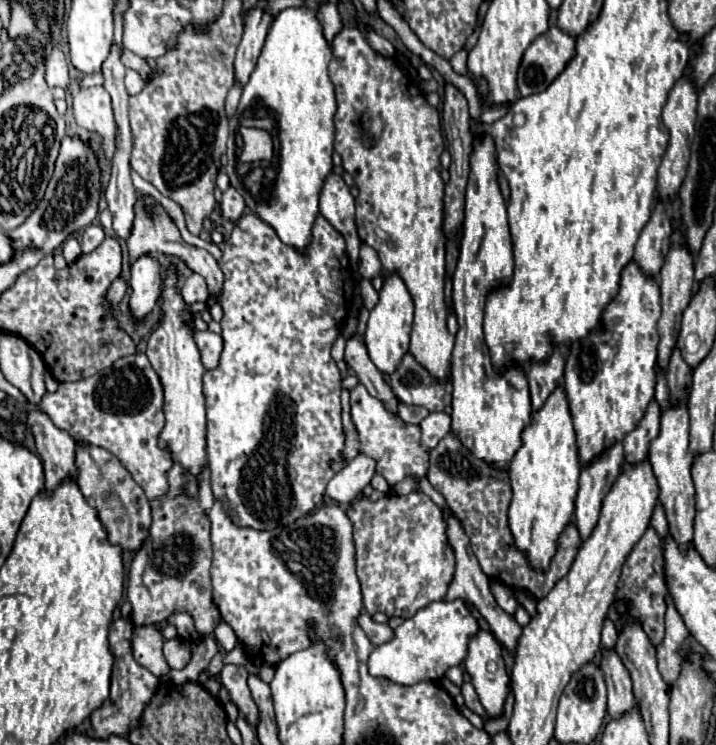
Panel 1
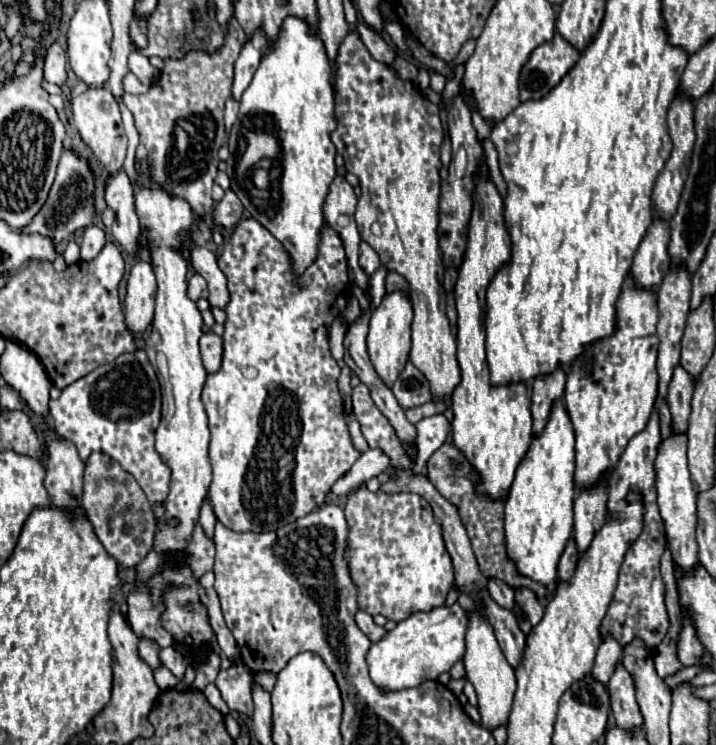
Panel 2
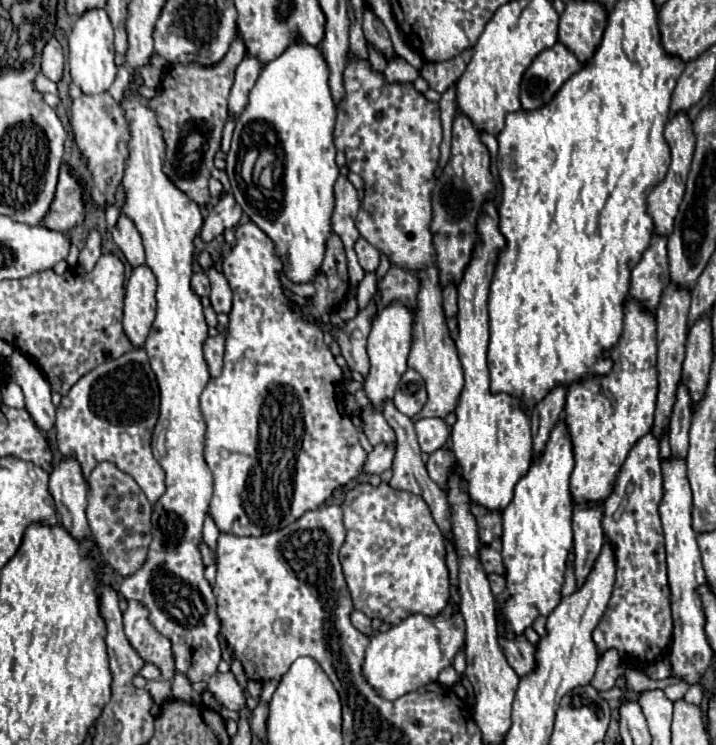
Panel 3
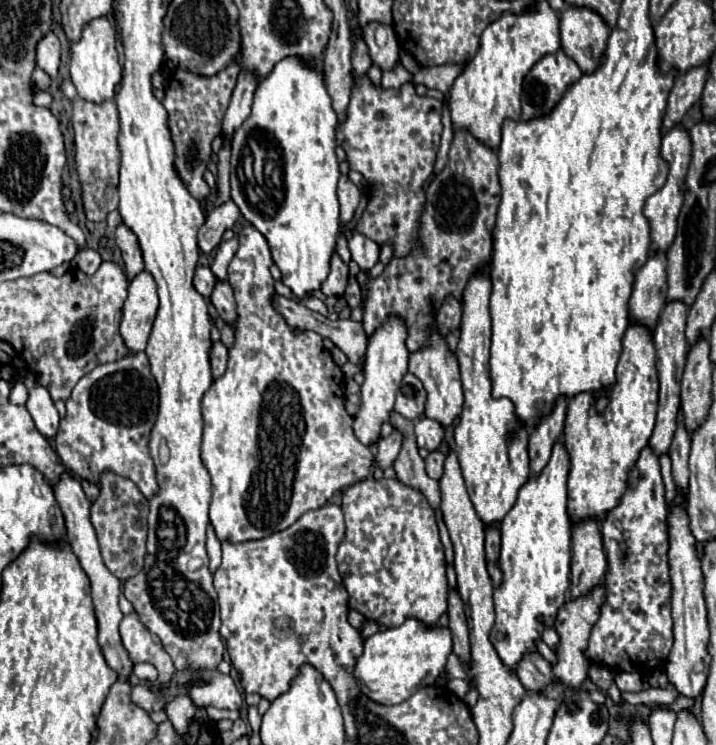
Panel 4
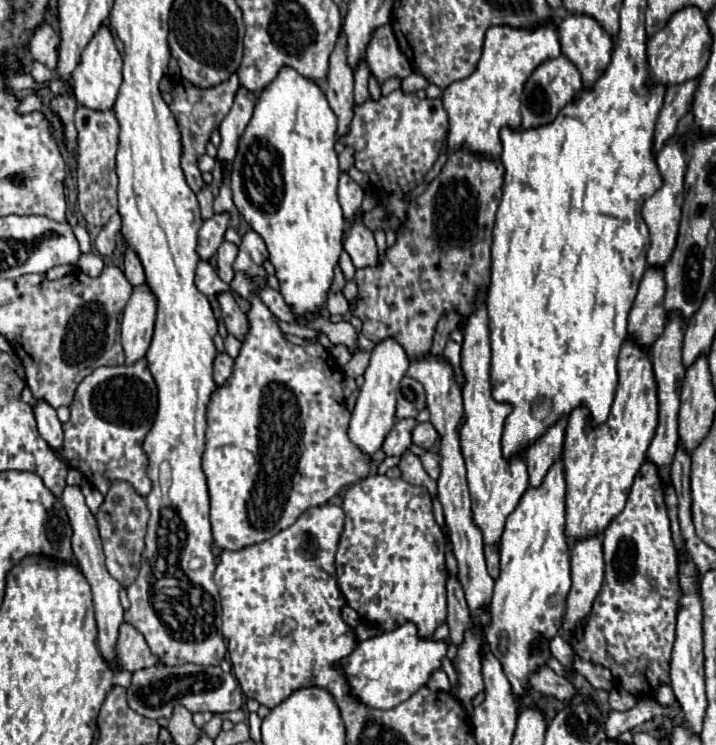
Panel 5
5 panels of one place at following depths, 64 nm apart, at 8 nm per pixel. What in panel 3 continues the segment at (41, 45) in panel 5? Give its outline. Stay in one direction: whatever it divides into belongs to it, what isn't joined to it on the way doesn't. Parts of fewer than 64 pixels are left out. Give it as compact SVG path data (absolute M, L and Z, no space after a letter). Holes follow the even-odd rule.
M50 38L42 50L42 72L44 76L48 76L50 80L58 82L62 78L62 66L64 66L64 54L62 54L62 46L56 38Z

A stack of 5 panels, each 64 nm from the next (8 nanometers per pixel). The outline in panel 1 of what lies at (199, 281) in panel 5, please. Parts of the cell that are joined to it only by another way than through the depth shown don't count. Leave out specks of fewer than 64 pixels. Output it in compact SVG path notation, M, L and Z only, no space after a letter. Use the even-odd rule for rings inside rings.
M192 274L190 278L186 278L184 286L182 286L182 298L186 300L186 304L194 304L194 302L206 302L208 300L208 288L206 282L200 274Z

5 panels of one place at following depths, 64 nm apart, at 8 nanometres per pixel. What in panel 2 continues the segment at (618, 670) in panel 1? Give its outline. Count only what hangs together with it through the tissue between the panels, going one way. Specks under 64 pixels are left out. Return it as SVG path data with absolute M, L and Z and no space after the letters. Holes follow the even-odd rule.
M618 666L614 676L610 678L608 690L612 694L610 702L616 724L620 728L642 728L644 718L640 716L640 708L634 698L634 680L622 666Z

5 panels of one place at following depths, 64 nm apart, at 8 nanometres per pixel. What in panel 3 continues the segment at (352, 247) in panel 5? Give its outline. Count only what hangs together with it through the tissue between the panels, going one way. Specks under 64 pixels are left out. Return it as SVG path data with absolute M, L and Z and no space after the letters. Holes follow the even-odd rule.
M358 238L356 244L354 244L354 252L358 254L358 262L364 268L364 272L372 272L372 270L378 268L380 252L372 244L368 244L368 240Z

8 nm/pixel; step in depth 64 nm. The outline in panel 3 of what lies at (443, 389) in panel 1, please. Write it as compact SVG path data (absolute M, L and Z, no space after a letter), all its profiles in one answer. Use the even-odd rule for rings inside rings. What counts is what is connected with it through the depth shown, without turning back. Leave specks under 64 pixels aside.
M406 370L406 374L402 376L398 388L396 388L396 396L394 396L394 406L406 414L406 416L416 416L426 404L426 388L424 388L424 380L420 378L418 372L414 370Z

